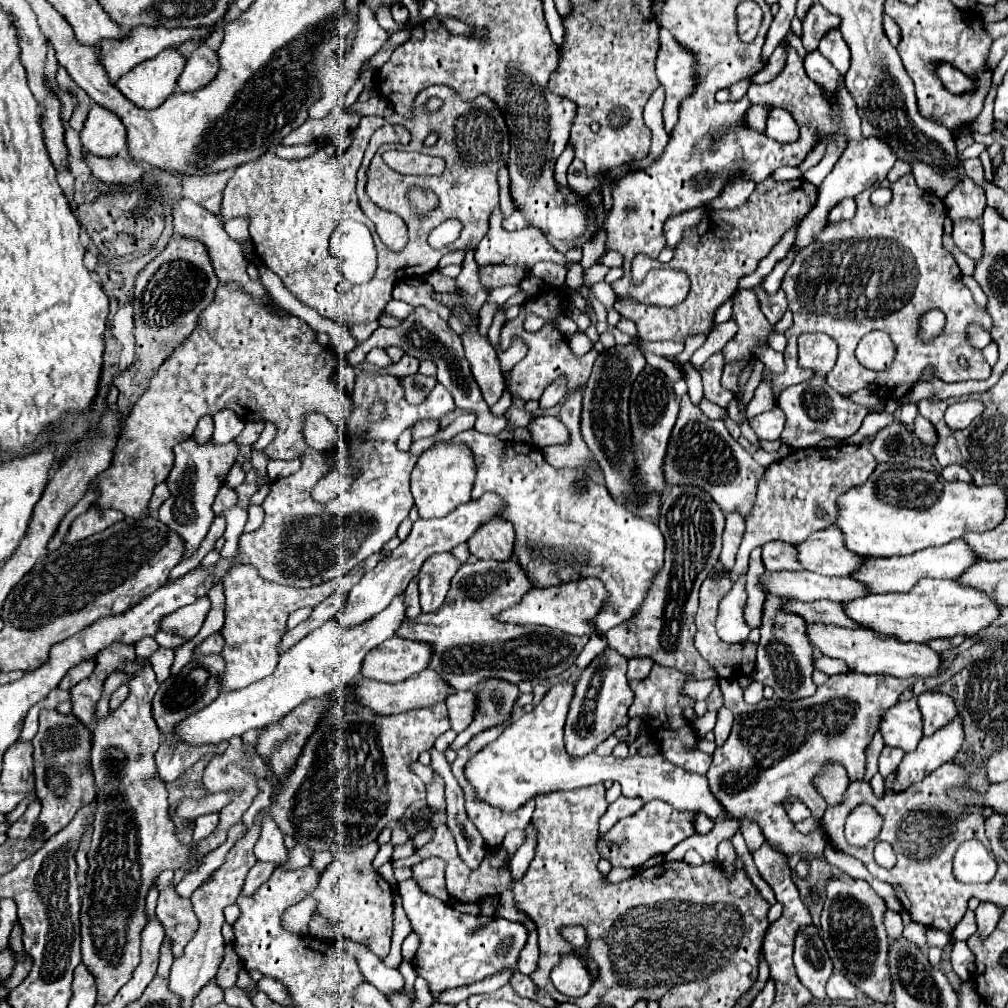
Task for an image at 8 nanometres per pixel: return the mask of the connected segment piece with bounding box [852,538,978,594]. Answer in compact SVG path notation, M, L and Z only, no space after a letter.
M958 538L958 540L952 540L938 548L924 548L922 552L914 552L914 556L892 556L892 558L864 556L860 568L852 572L852 578L858 580L860 584L866 584L870 594L908 592L922 576L954 580L962 572L966 572L966 568L970 568L970 564L974 564L974 562L978 562L978 558L970 552L968 544L962 538Z

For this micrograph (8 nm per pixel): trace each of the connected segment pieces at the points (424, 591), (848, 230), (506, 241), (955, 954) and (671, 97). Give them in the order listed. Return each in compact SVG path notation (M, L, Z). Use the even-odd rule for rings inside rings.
M434 554L430 556L418 574L420 604L424 612L436 611L445 601L452 576L458 572L462 562L454 560L452 554Z
M906 174L900 180L884 182L892 190L892 202L884 208L876 208L870 202L870 192L874 188L868 188L866 192L858 194L858 210L852 220L842 220L842 222L826 222L826 228L814 238L812 244L800 248L794 256L794 262L786 270L786 276L782 278L782 290L786 292L788 298L788 310L792 312L792 326L784 332L786 336L786 348L784 348L784 364L786 370L784 374L774 374L772 370L764 368L762 380L772 382L772 392L774 398L780 396L780 392L792 384L806 382L814 376L812 370L804 370L796 366L796 340L802 332L826 332L830 334L838 346L838 360L836 366L830 370L826 376L826 382L844 398L854 394L860 388L876 386L876 388L886 388L886 398L902 398L910 392L910 388L922 378L924 370L928 366L934 368L934 378L942 382L960 382L960 380L988 380L990 378L990 364L986 364L982 352L966 342L968 326L970 324L980 324L984 330L992 328L992 318L986 310L982 310L974 298L972 292L964 286L962 272L956 264L956 260L942 248L942 232L944 232L944 220L946 220L946 208L938 196L932 196L924 192L922 188L916 186L914 176ZM810 248L822 248L822 256L810 256ZM898 248L902 252L910 252L910 256L898 256ZM930 310L940 310L946 316L944 332L936 336L930 342L924 342L918 338L918 328L920 328L920 318L930 312ZM872 330L884 330L894 346L896 354L892 364L886 370L868 370L860 366L860 362L854 356L854 350L860 342L860 338ZM958 358L966 358L966 368L958 364Z
M490 224L488 234L474 248L474 260L480 266L496 262L534 266L540 260L552 260L562 266L566 264L566 258L554 252L550 244L546 244L542 232L534 228L506 232L500 224Z
M956 942L954 944L954 948L952 948L952 968L962 980L968 980L972 976L972 972L976 970L974 954L966 946L966 942Z
M660 32L660 50L656 60L656 76L666 90L664 128L670 132L678 122L680 102L690 98L696 88L696 58L670 32Z

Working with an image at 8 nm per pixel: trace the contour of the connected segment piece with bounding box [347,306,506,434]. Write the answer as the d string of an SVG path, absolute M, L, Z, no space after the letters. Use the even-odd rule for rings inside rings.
M420 306L398 328L382 328L382 326L376 328L368 340L358 344L358 348L355 348L347 355L348 361L351 366L355 367L372 348L386 348L386 346L398 346L406 354L410 354L410 356L414 356L418 360L432 360L438 366L438 376L436 378L452 394L452 398L456 402L456 408L470 410L470 412L476 414L476 424L474 424L476 432L480 432L480 434L498 434L506 426L506 420L502 420L502 416L494 416L490 412L490 406L484 402L484 398L480 394L480 388L478 388L478 384L476 384L476 380L474 380L474 376L470 372L470 364L468 364L468 360L464 356L462 338L456 332L452 332L448 328L448 324L436 312Z

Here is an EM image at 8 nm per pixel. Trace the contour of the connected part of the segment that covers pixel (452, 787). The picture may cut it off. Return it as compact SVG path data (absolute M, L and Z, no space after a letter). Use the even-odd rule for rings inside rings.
M432 747L429 751L431 756L430 766L434 770L440 772L440 776L446 782L446 826L452 830L454 838L456 838L456 846L460 852L460 858L470 866L470 868L478 868L484 854L486 854L486 842L482 838L482 834L478 832L478 828L468 820L466 808L464 808L464 792L458 784L458 780L454 778L448 760L444 758L442 752L438 752Z

